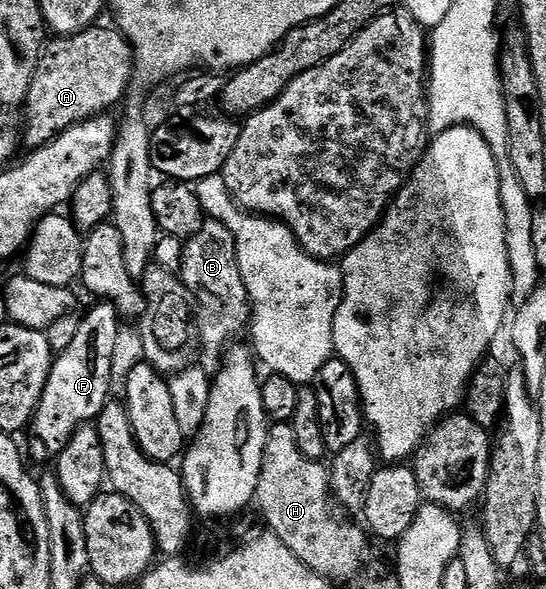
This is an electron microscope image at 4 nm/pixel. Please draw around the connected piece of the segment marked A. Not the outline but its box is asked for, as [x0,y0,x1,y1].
[23,26,135,149]

